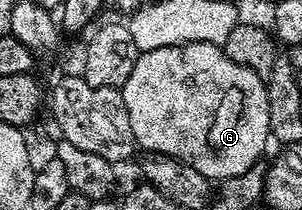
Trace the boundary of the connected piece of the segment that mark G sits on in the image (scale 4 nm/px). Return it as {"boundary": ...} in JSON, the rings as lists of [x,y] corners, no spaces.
{"boundary":[[[186,43],[177,47],[164,47],[141,52],[138,60],[134,63],[132,73],[128,81],[124,81],[120,88],[124,97],[124,105],[128,109],[128,121],[132,121],[132,133],[134,142],[139,148],[143,147],[143,152],[155,155],[167,155],[177,159],[179,163],[188,165],[196,169],[206,179],[211,181],[221,181],[228,177],[236,177],[248,169],[252,169],[259,162],[258,159],[266,151],[266,142],[271,142],[270,131],[270,107],[269,92],[267,91],[267,80],[261,75],[257,75],[254,68],[246,66],[244,63],[237,63],[233,57],[224,53],[221,46],[212,43]]]}

